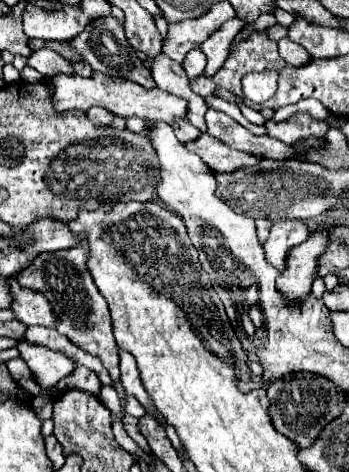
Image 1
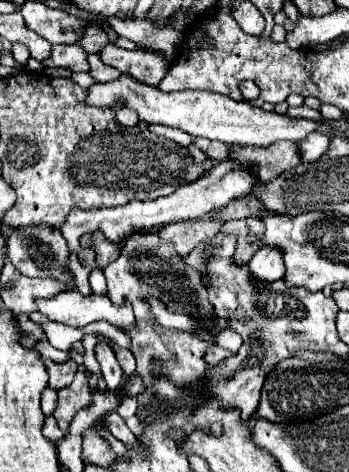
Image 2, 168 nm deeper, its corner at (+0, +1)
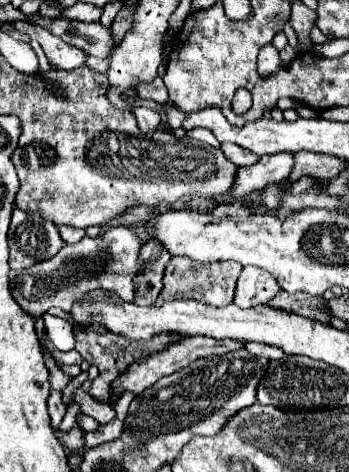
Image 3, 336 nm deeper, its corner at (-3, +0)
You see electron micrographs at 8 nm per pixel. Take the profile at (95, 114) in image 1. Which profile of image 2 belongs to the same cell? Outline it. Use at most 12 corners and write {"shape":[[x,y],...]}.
{"shape":[[130,108],[116,110],[116,122],[136,126],[138,116]]}

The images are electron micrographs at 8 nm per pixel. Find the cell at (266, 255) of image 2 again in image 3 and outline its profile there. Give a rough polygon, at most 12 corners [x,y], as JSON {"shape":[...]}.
{"shape":[[243,267],[233,303],[251,309],[277,295],[277,279],[259,267]]}

